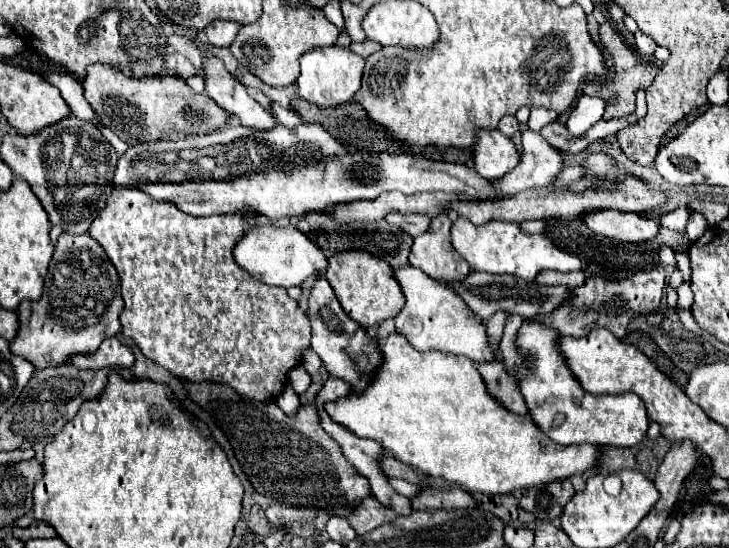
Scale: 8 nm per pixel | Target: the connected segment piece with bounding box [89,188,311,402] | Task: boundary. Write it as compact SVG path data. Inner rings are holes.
M113 188L111 196L107 198L105 208L99 212L99 216L89 226L89 234L103 246L109 260L117 268L117 274L121 280L123 300L125 300L125 306L119 314L121 332L127 338L131 338L147 358L151 358L153 362L167 368L171 374L185 378L189 382L207 382L207 380L223 382L247 398L267 402L267 398L275 398L283 390L283 386L287 384L287 372L301 362L301 354L309 346L309 340L311 340L311 326L309 326L307 314L299 308L299 304L295 300L291 300L287 296L285 288L255 282L255 278L251 278L249 274L243 274L243 270L239 270L239 266L235 266L235 260L231 258L231 246L235 246L235 238L239 238L239 234L243 234L243 230L249 230L251 226L255 226L253 222L245 222L245 214L249 214L249 212L215 214L215 216L207 216L207 218L195 218L191 214L183 214L183 212L175 210L175 206L171 206L171 202L151 200L151 196L147 196L145 192L141 192L137 188Z

